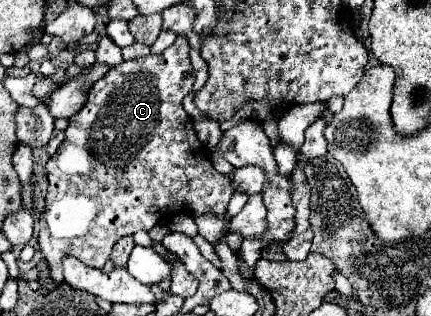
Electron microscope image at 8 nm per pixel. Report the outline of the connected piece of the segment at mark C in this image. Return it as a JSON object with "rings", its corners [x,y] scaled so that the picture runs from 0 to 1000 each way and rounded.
{"rings":[[[413,114],[376,171],[348,171],[255,215],[246,241],[209,278],[195,342],[162,373],[148,449],[107,519],[116,589],[88,741],[116,880],[130,899],[144,886],[144,816],[153,804],[176,810],[213,848],[237,848],[255,816],[265,766],[316,728],[348,728],[390,665],[432,665],[445,684],[478,671],[501,684],[524,677],[524,652],[543,614],[538,570],[492,525],[483,468],[459,443],[422,342],[422,310],[450,266],[450,215],[436,158],[436,127]]]}

